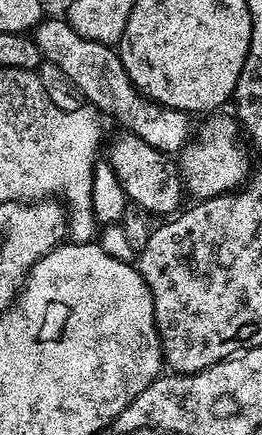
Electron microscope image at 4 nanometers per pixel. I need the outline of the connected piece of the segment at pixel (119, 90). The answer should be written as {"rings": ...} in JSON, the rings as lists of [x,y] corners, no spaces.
{"rings":[[[58,16],[58,18],[43,17],[42,21],[34,27],[32,37],[34,43],[40,48],[43,59],[56,64],[56,68],[60,68],[60,72],[64,72],[64,76],[68,76],[68,80],[72,80],[72,84],[76,84],[76,88],[80,88],[83,99],[89,105],[103,115],[111,114],[120,125],[124,126],[122,128],[140,140],[144,140],[144,144],[152,144],[152,148],[156,148],[162,154],[174,156],[190,141],[192,137],[191,115],[185,110],[173,110],[171,106],[161,106],[159,102],[147,100],[132,84],[122,63],[122,57],[119,56],[114,46],[105,46],[96,40],[88,40],[84,36],[80,36],[80,32],[73,30],[62,16]]]}

